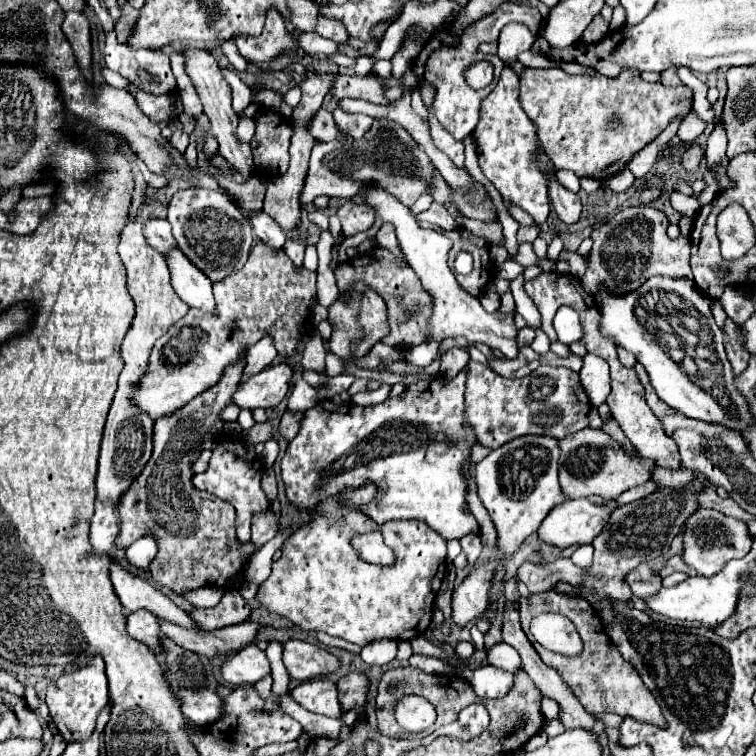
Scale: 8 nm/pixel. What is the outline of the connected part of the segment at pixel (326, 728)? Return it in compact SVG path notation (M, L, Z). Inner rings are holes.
M289 694L283 696L283 712L287 712L291 718L295 718L311 738L315 738L315 736L337 738L341 726L343 724L353 724L357 720L359 712L363 712L363 710L365 710L365 706L355 708L355 710L347 710L347 712L341 714L341 718L327 718L327 716L311 714L301 704L297 704Z

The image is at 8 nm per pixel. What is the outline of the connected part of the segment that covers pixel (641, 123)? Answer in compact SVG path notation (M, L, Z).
M525 68L519 74L519 102L527 116L537 124L537 134L543 144L545 154L551 158L555 168L567 168L575 172L579 178L589 176L597 180L605 180L611 174L623 170L627 162L637 154L643 146L647 146L657 132L663 132L667 124L677 116L687 116L691 110L693 92L687 86L663 86L645 82L635 68L623 68L617 78L589 76L579 74L571 76L561 68Z

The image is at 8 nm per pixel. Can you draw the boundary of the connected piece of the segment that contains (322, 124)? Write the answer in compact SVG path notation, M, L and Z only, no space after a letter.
M319 108L317 110L317 114L315 114L315 118L309 122L309 132L311 132L311 136L317 140L317 142L329 142L329 140L339 140L339 142L353 142L351 138L347 138L347 140L343 140L341 136L339 136L339 130L337 130L337 126L335 126L335 122L333 122L333 116L331 116L331 112L327 112L325 108Z

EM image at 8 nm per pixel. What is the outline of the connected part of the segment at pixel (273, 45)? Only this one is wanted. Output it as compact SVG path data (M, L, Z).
M277 10L267 12L267 22L261 36L239 36L235 38L235 44L247 62L271 62L283 54L297 54L297 44L291 40Z

